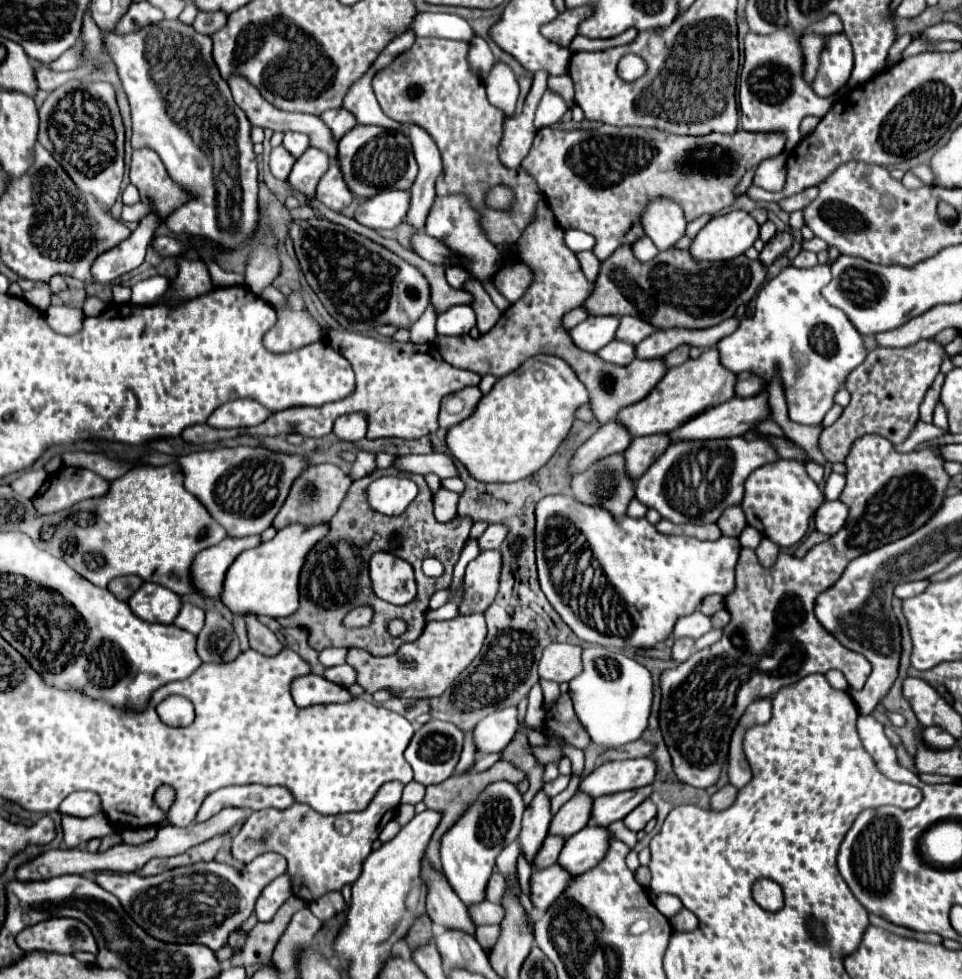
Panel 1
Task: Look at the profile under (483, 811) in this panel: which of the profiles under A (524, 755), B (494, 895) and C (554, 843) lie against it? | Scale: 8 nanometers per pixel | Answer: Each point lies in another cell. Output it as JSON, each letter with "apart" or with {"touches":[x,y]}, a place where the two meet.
{"A":{"touches":[523,801]},"B":{"touches":[487,882]},"C":"apart"}

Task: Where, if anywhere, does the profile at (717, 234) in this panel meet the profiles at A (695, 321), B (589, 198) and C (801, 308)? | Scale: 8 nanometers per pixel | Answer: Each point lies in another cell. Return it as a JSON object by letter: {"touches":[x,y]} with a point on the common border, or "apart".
{"A":{"touches":[712,261]},"B":{"touches":[722,211]},"C":"apart"}

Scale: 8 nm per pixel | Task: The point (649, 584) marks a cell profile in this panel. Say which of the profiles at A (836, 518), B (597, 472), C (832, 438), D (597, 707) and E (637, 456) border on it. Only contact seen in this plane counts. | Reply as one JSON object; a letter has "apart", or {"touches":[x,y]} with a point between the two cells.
{"A":"apart","B":{"touches":[597,505]},"C":"apart","D":{"touches":[606,646]},"E":"apart"}

